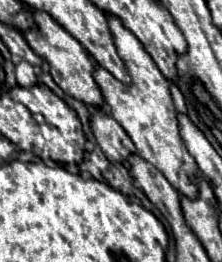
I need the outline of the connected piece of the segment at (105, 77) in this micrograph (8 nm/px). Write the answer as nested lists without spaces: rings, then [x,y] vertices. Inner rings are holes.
[[[106,17],[106,19],[110,25],[110,31],[112,31],[118,55],[124,59],[124,65],[132,77],[132,83],[124,85],[118,79],[114,79],[108,71],[104,71],[102,67],[98,67],[94,63],[94,69],[96,69],[94,77],[96,77],[96,83],[100,85],[102,95],[110,107],[110,115],[114,115],[114,119],[118,119],[118,123],[124,127],[124,131],[136,145],[136,153],[142,159],[146,159],[158,171],[162,171],[164,177],[170,181],[170,185],[180,195],[184,195],[188,199],[196,199],[198,183],[194,183],[194,179],[190,179],[190,175],[194,175],[194,171],[198,171],[198,167],[194,167],[194,159],[190,159],[190,153],[186,151],[182,137],[178,135],[178,113],[176,113],[176,107],[174,107],[174,101],[170,95],[170,83],[158,71],[158,67],[154,67],[154,61],[144,51],[142,43],[128,29],[124,29],[116,17]]]

